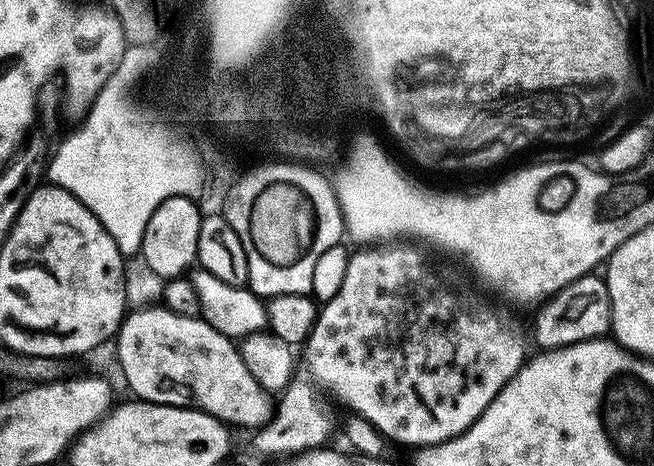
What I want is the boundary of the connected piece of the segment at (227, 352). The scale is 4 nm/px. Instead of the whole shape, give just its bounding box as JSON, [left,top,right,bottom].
[114,306,274,429]

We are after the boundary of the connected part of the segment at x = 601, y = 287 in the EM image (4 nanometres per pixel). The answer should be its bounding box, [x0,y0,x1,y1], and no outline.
[536,274,612,350]

